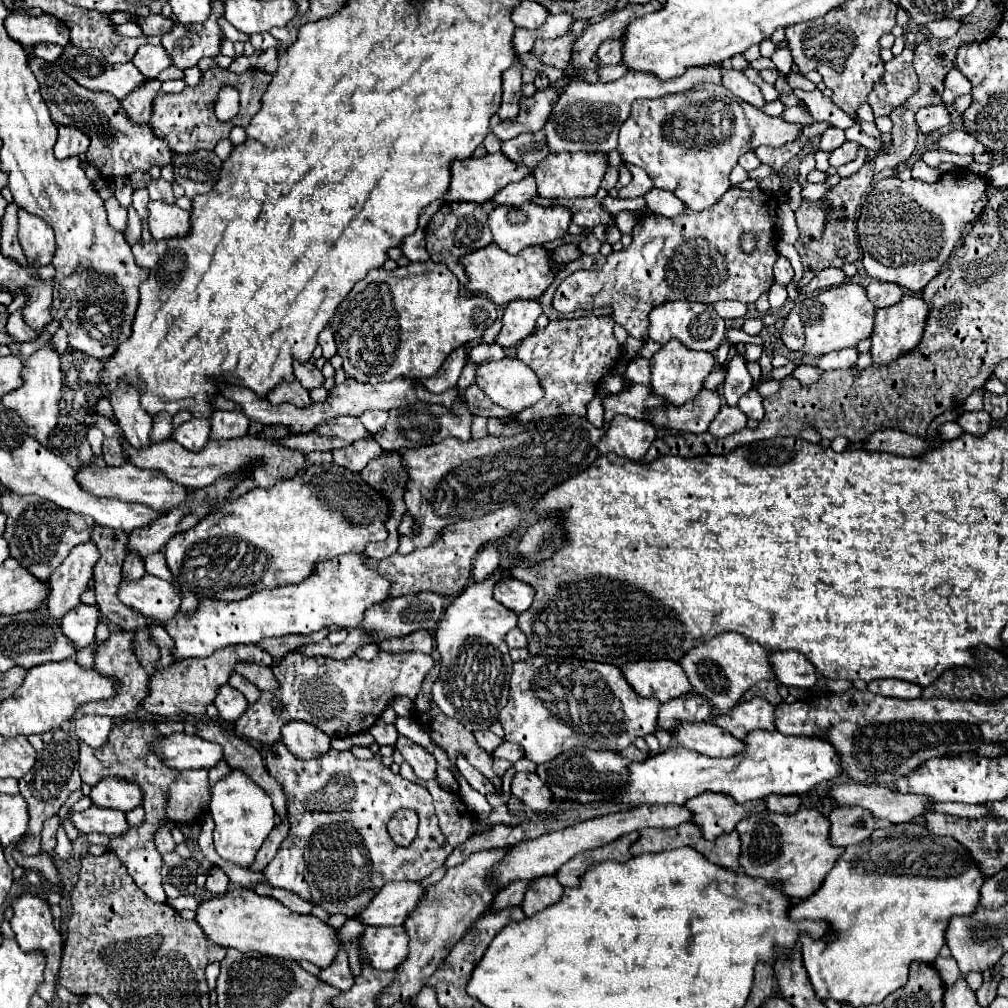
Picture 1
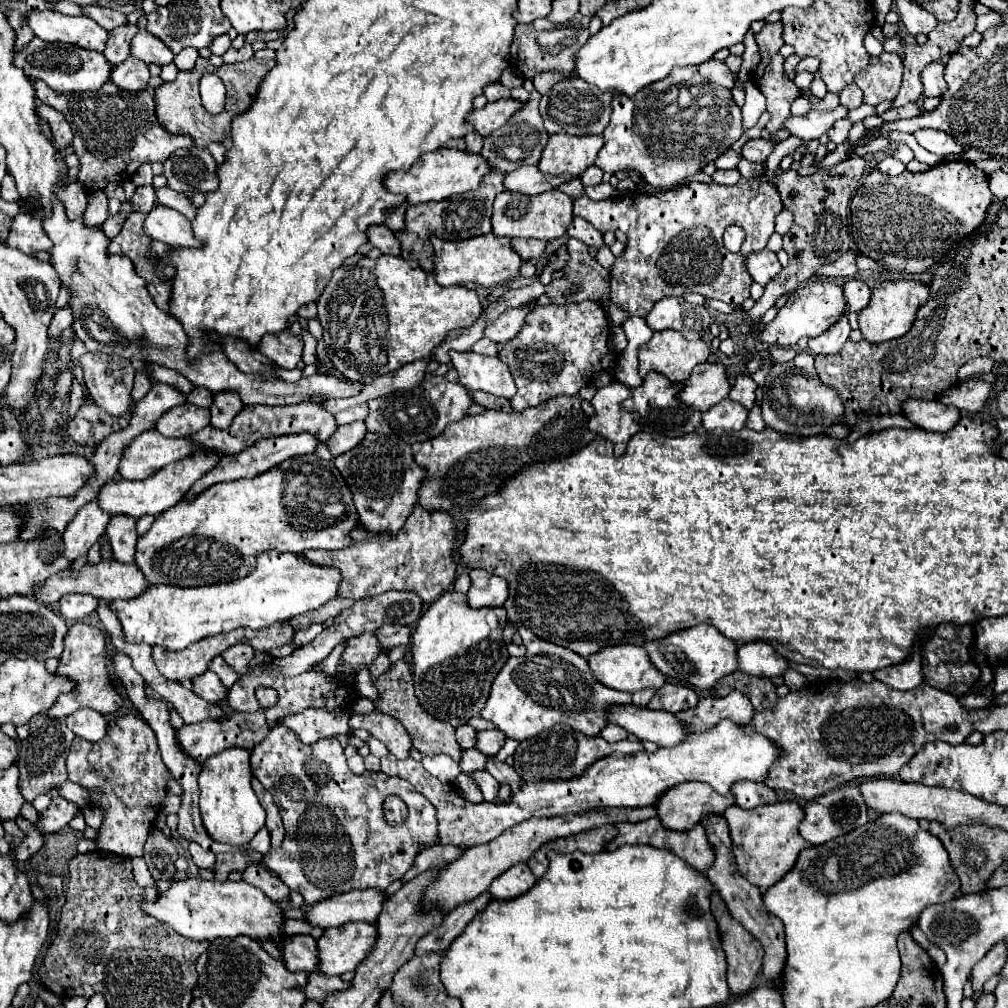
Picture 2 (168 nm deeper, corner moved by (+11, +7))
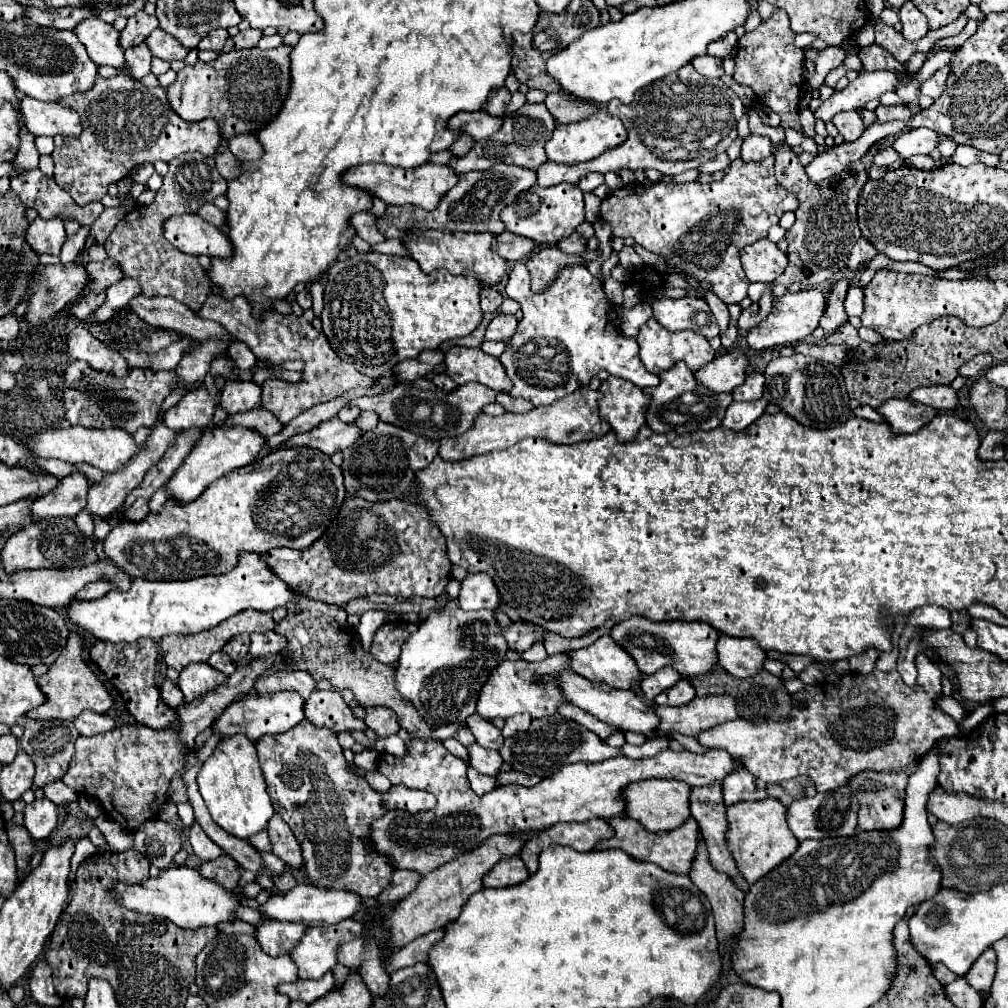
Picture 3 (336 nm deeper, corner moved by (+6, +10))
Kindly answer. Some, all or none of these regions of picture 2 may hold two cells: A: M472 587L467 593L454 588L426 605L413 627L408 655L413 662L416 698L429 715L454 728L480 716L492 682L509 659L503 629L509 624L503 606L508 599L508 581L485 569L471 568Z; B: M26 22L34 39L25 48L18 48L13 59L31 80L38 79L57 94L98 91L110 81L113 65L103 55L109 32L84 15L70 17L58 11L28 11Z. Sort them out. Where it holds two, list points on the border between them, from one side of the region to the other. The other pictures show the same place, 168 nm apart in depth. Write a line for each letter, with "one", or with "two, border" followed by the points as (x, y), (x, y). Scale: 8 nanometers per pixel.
A: two, border (467, 593), (467, 602), (474, 607), (502, 606)
B: two, border (35, 37), (49, 41), (72, 42), (85, 49), (102, 52)

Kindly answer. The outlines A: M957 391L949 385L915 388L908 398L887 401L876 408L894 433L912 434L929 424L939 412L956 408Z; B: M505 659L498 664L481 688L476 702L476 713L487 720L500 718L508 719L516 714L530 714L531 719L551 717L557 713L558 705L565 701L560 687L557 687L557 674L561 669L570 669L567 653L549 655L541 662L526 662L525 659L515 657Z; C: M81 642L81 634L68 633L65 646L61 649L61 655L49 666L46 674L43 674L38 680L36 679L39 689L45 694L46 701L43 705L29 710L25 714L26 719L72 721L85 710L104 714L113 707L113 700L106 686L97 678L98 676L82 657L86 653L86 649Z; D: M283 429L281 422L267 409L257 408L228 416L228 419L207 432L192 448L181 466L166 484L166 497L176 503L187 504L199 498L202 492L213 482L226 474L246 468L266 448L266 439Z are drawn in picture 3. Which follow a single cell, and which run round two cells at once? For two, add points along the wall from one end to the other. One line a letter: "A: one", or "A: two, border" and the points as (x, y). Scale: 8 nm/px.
A: two, border (908, 396), (912, 401), (927, 404), (938, 412)
B: one
C: one
D: two, border (223, 424), (238, 424), (254, 429), (266, 438)

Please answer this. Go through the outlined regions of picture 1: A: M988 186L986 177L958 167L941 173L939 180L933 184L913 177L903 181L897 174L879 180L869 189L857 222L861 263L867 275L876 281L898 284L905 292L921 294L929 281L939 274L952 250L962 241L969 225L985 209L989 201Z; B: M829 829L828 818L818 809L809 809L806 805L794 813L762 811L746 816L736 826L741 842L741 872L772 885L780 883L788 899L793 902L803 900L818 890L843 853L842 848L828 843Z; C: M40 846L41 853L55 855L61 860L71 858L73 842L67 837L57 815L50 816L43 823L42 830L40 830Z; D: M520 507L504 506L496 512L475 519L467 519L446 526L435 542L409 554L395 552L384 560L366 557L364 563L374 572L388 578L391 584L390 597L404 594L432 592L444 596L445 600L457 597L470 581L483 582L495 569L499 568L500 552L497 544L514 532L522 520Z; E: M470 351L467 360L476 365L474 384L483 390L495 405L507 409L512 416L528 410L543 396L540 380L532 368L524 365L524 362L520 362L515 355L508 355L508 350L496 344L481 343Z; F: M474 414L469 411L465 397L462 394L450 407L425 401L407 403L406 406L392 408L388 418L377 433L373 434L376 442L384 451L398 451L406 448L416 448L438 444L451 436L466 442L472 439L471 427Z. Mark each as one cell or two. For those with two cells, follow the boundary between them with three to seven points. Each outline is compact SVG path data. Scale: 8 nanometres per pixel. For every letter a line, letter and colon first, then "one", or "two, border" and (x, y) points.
A: one
B: one
C: two, border (60, 825), (54, 834), (55, 846), (52, 850), (54, 854)
D: two, border (495, 545), (492, 542), (488, 542), (475, 555), (471, 569), (471, 579)
E: two, border (508, 355), (500, 359), (481, 361), (475, 364)
F: one

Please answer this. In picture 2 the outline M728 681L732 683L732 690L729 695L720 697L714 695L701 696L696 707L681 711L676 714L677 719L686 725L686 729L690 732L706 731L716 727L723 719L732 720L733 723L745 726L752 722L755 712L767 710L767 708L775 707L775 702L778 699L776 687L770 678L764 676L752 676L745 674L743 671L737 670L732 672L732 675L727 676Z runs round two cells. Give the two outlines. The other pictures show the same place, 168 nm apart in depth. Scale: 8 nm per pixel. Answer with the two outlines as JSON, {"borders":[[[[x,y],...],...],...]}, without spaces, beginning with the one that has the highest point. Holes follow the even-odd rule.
{"borders":[[[[737,670],[727,676],[727,679],[732,683],[732,689],[742,691],[744,695],[749,697],[755,712],[775,707],[778,696],[776,687],[770,678],[752,676]]],[[[732,690],[729,695],[701,696],[696,707],[676,714],[677,719],[686,725],[690,732],[706,731],[716,727],[723,719],[745,726],[752,722],[755,714],[749,697],[742,691]]]]}

